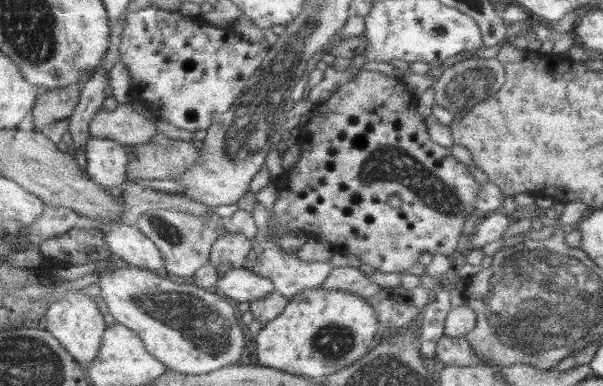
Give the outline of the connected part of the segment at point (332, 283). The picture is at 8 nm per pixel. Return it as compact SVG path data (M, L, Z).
M357 262L346 267L334 267L324 286L325 289L341 289L350 293L357 293L364 298L376 295L384 289L372 281L370 277L367 277Z

